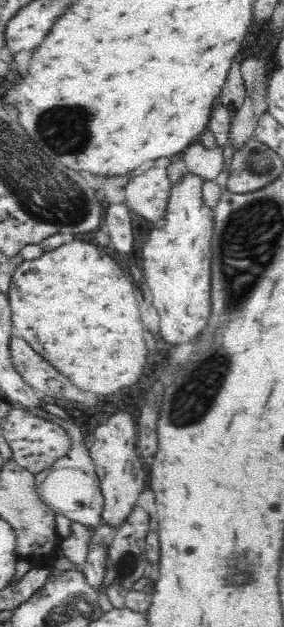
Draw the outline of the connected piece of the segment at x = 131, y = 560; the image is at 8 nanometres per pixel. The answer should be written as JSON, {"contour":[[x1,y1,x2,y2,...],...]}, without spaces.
{"contour":[[143,504,133,508,129,518,111,538,103,590,115,579,121,580,119,583,123,583,127,588,131,588,131,584,135,583,135,576,146,554,145,541,150,534,149,522,151,516,155,516,141,506]]}

